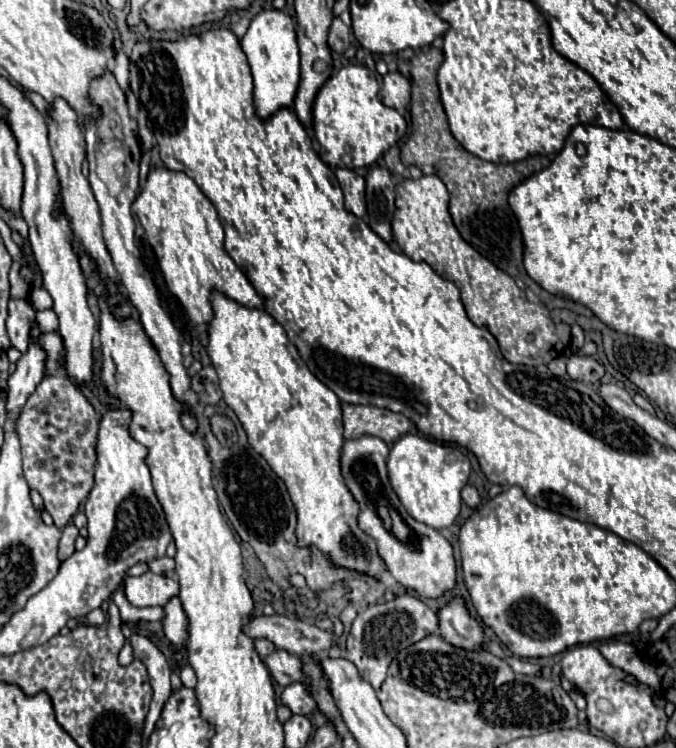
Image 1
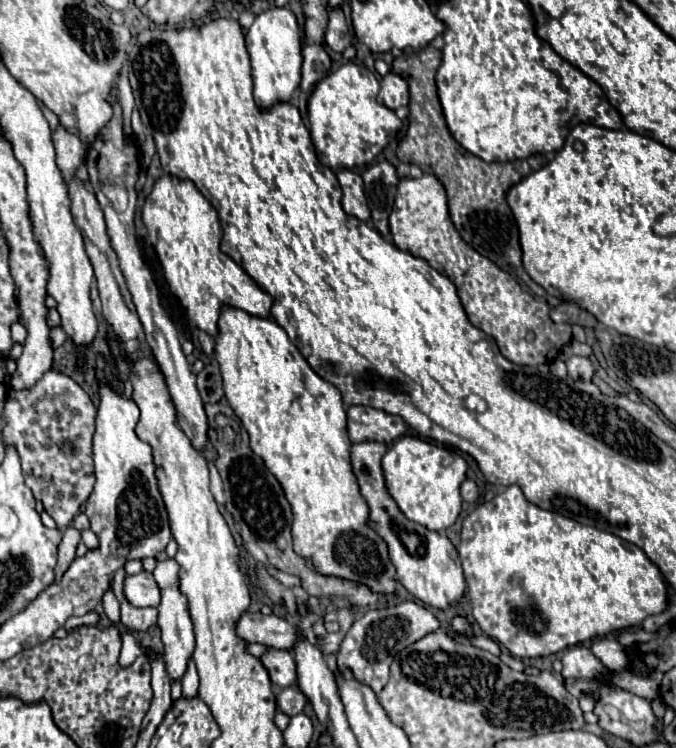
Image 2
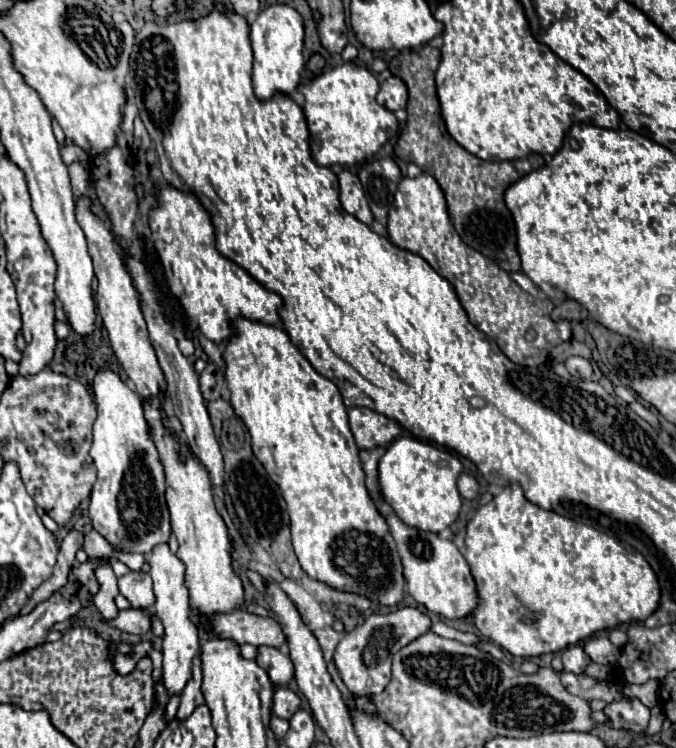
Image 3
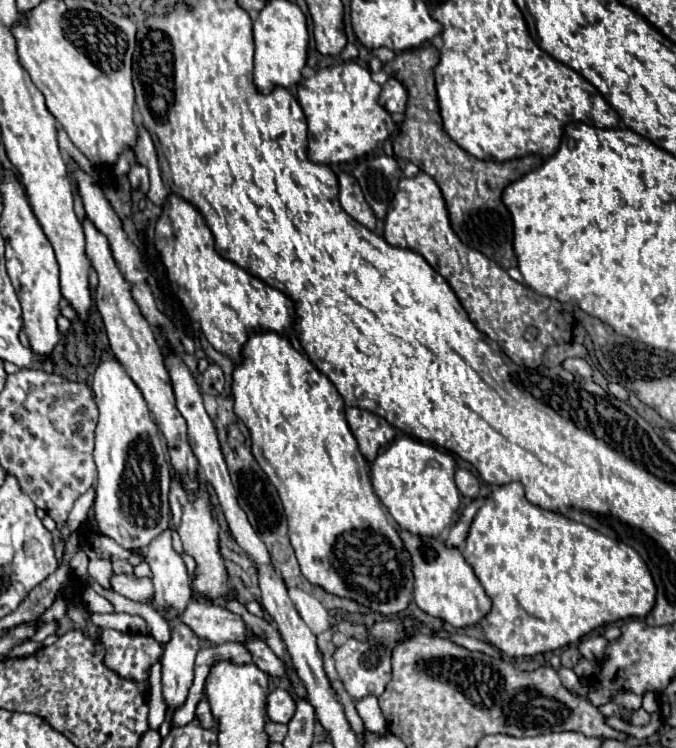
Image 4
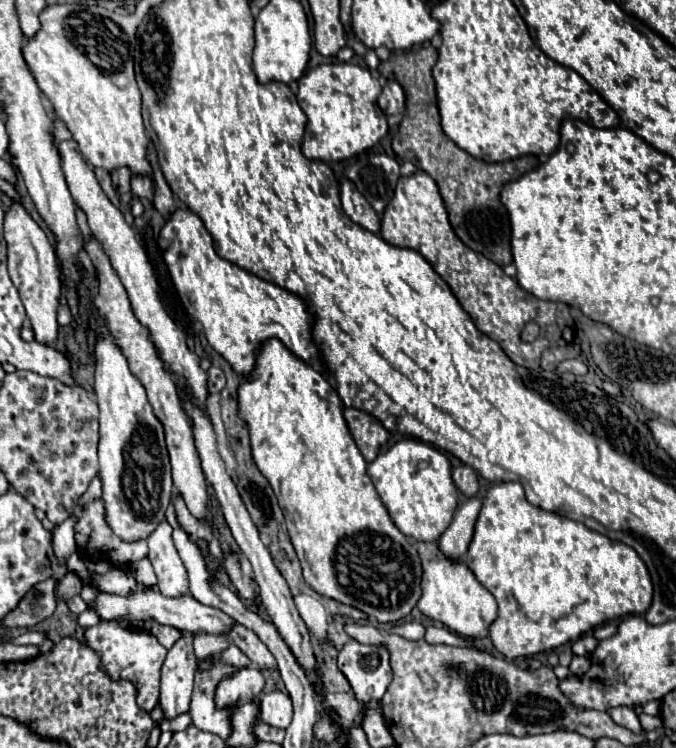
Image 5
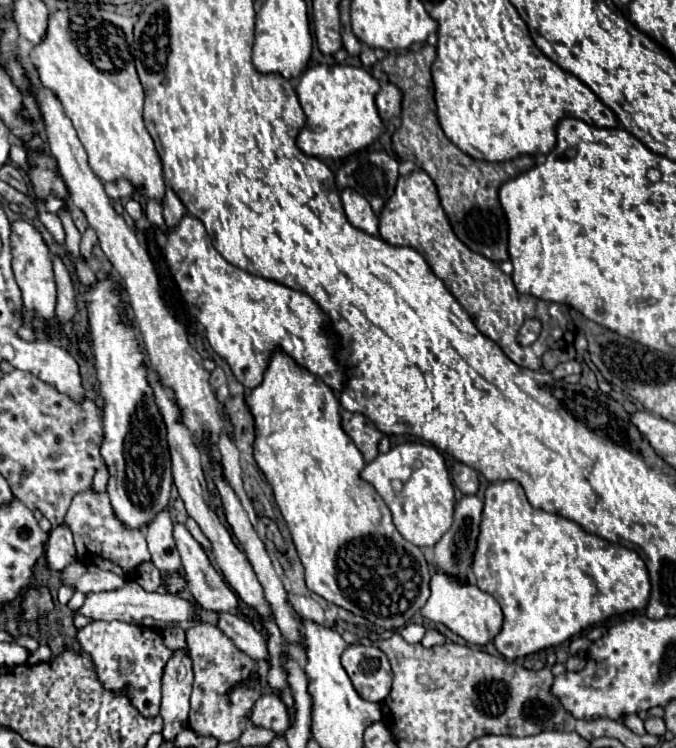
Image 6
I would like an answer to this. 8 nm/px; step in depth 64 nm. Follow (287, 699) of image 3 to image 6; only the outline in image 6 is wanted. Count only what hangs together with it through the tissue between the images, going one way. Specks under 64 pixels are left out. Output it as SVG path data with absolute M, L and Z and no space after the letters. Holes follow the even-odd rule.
M264 694L256 700L250 720L256 726L262 728L272 728L274 732L284 732L290 724L290 716L288 716L288 708L284 704L284 700L278 694Z

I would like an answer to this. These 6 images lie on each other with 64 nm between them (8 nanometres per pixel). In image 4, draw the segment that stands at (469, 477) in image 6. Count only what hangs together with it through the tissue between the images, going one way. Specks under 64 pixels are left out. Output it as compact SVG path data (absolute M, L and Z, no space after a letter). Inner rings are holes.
M460 468L456 472L456 486L458 486L460 494L466 496L466 498L476 498L478 496L478 490L480 490L480 484L478 484L476 476L472 472L464 470L464 468Z

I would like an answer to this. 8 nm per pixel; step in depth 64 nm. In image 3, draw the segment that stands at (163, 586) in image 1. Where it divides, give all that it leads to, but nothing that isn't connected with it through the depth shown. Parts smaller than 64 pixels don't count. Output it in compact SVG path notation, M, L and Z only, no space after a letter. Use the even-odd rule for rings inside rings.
M128 572L118 580L118 588L134 608L150 608L156 602L152 578L146 572Z

